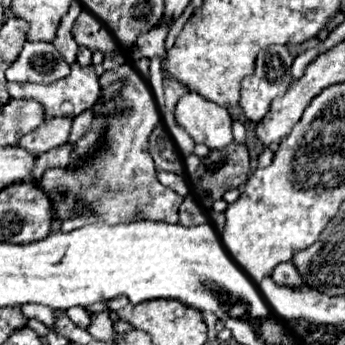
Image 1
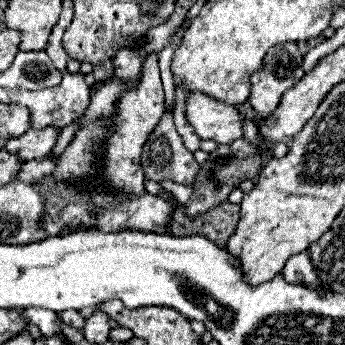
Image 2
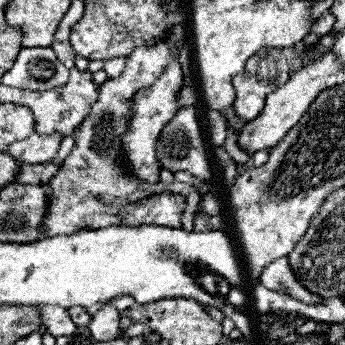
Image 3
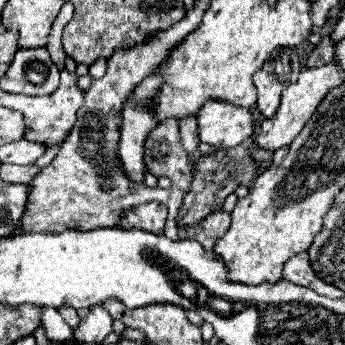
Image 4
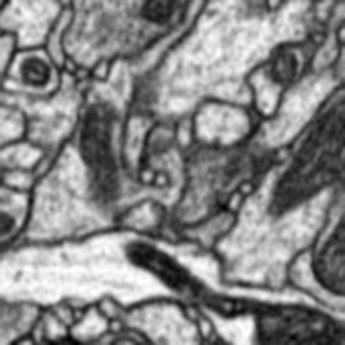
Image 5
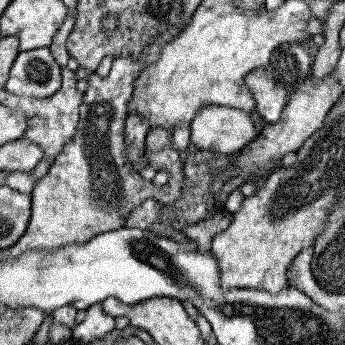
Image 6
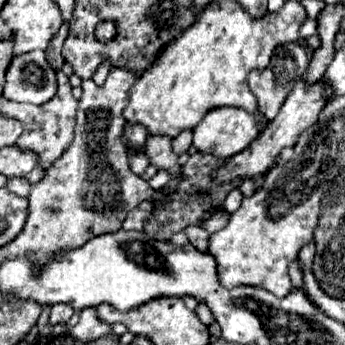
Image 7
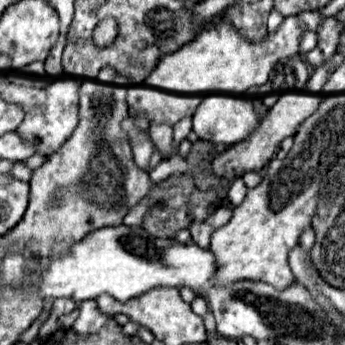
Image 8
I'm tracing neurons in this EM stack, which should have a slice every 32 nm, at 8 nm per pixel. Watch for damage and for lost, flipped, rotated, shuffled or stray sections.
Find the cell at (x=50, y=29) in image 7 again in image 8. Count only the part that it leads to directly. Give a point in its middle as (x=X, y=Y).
(x=30, y=30)

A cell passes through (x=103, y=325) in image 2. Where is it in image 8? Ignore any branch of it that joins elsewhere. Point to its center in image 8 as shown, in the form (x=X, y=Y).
(x=90, y=320)

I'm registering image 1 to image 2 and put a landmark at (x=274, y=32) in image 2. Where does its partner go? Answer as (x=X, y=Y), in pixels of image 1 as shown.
(x=265, y=36)

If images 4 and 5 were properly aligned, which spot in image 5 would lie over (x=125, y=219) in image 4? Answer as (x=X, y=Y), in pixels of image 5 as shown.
(x=118, y=220)

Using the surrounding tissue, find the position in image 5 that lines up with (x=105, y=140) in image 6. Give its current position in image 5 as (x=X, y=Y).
(x=106, y=142)

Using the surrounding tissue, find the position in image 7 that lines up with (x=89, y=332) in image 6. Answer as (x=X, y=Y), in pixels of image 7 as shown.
(x=85, y=335)

